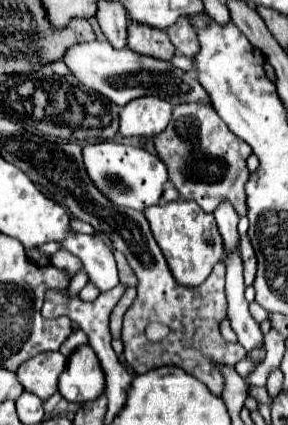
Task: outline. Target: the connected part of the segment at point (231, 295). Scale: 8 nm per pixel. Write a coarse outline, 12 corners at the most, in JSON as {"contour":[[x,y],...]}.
{"contour":[[226,257],[228,319],[246,351],[260,349],[264,335],[248,311],[242,259]]}

